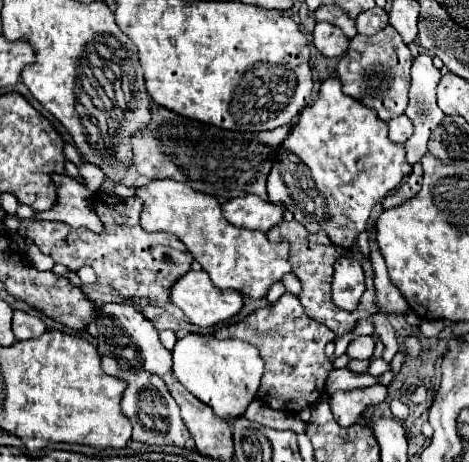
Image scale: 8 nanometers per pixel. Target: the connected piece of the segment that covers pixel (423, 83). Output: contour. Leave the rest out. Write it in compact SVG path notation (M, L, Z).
M426 53L426 55L418 55L414 57L414 63L412 63L412 79L410 79L410 101L408 101L408 109L404 111L404 115L414 123L414 133L412 137L404 143L406 147L406 161L410 165L414 165L418 159L422 159L422 155L428 151L428 141L430 141L430 135L434 133L436 125L440 125L440 121L446 117L442 113L442 109L438 107L436 103L436 87L438 87L438 81L440 81L440 71L432 65L432 57Z

